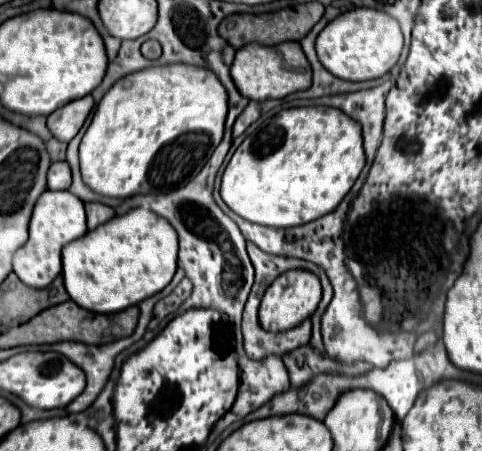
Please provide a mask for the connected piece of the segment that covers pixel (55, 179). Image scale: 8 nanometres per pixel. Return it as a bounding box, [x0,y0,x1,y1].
[47,161,71,191]

